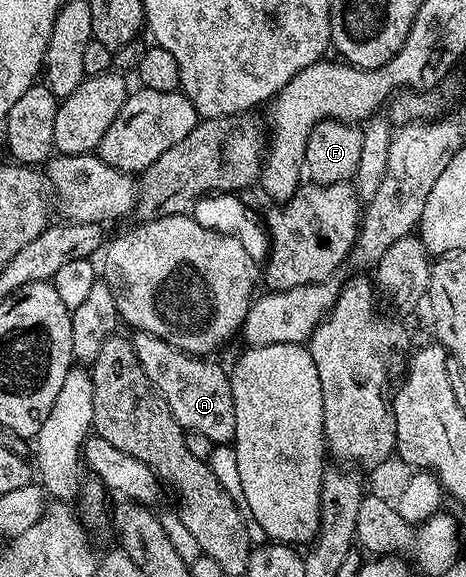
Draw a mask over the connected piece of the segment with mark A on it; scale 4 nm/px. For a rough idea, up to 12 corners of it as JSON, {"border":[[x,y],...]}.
{"border":[[145,331],[142,373],[185,432],[235,440],[230,375]]}

